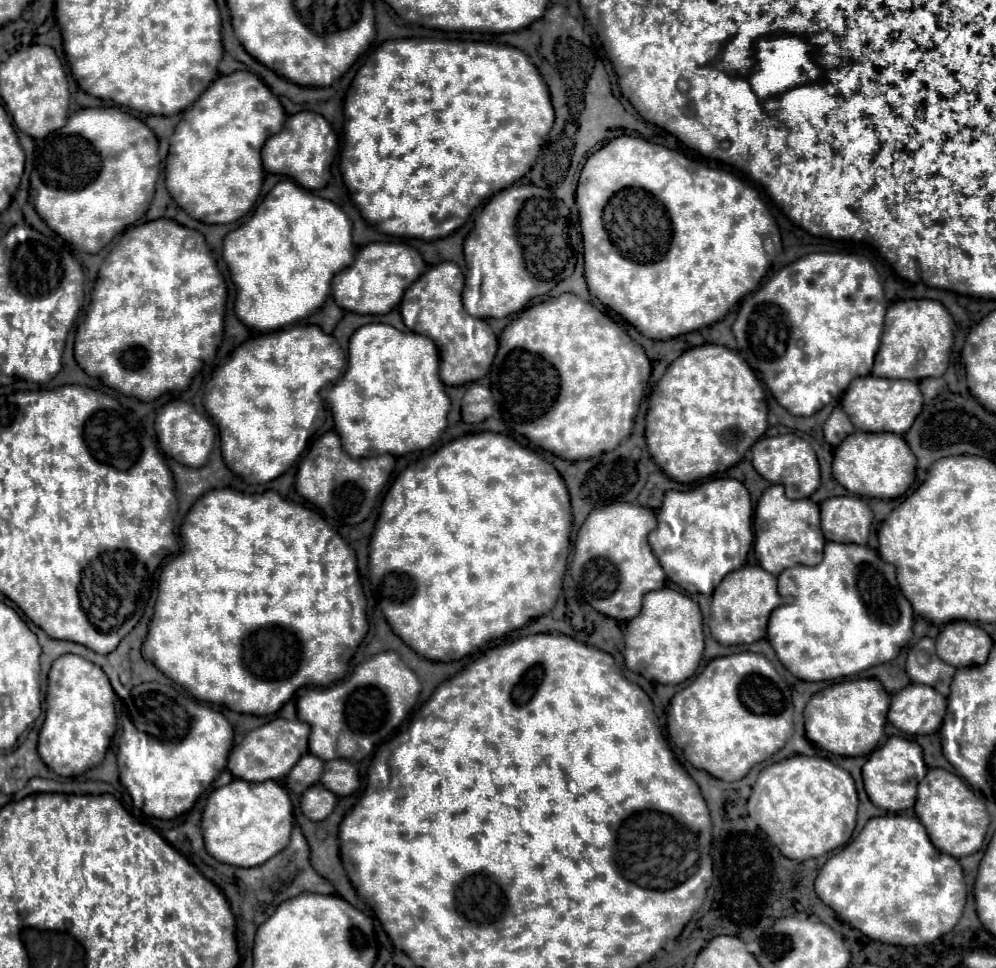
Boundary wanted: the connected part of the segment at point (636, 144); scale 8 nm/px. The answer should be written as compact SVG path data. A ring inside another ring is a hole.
M622 135L612 139L602 149L594 151L580 173L576 191L576 205L580 211L580 227L584 239L584 277L590 293L600 303L622 315L648 339L672 339L720 321L742 297L760 285L762 277L768 271L768 255L762 247L762 235L772 233L772 241L776 247L780 247L776 219L768 211L763 199L760 199L758 189L748 184L748 181L743 181L730 171L710 169L708 165L692 161L678 151L670 151L662 145L652 145L640 137ZM626 187L636 187L652 193L664 205L672 223L670 245L654 247L662 251L654 251L650 263L634 263L622 257L612 245L610 235L604 227L602 215L608 199Z

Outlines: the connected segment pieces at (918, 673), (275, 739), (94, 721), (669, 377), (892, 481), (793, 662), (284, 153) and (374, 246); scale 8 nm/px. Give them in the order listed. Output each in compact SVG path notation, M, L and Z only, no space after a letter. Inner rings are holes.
M922 637L910 651L906 659L906 673L914 683L932 685L938 693L948 695L950 683L956 673L956 669L936 655L934 639Z
M276 717L270 723L252 729L242 739L242 743L232 749L228 757L228 769L236 779L244 779L244 781L268 781L268 779L280 781L290 773L292 765L296 765L296 761L304 753L308 753L308 735L310 735L308 723Z
M68 653L52 663L46 691L46 719L40 729L38 753L56 775L82 775L102 763L116 733L114 697L116 693L106 673L92 661Z
M702 345L682 353L650 395L646 445L670 479L694 483L740 463L766 429L768 407L754 369L726 347Z
M856 431L836 449L832 475L842 487L860 497L898 499L910 489L916 477L916 457L902 435Z
M826 543L820 565L796 565L778 575L778 593L782 605L770 613L768 641L780 663L802 681L834 681L866 671L874 665L892 661L912 639L914 613L896 581L896 567L886 563L874 549L864 545Z
M312 111L290 115L284 129L272 135L262 147L262 163L268 173L278 173L294 179L304 189L320 189L330 179L330 163L338 151L338 139L328 121Z
M370 243L356 253L356 261L332 279L332 295L338 307L360 315L382 315L398 307L404 291L426 271L426 263L414 247L402 243Z

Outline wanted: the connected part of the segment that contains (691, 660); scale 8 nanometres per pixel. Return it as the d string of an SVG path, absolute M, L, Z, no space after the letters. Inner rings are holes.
M670 587L648 593L644 597L640 615L634 617L626 627L624 645L624 659L630 671L640 673L654 683L678 685L686 681L698 669L704 651L702 613L698 603Z

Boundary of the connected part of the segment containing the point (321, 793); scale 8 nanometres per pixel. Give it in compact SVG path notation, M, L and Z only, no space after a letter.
M320 783L306 789L304 795L300 797L302 813L312 821L322 821L324 817L328 817L332 813L334 805L336 805L336 795L328 789L324 789L324 785L320 785Z

